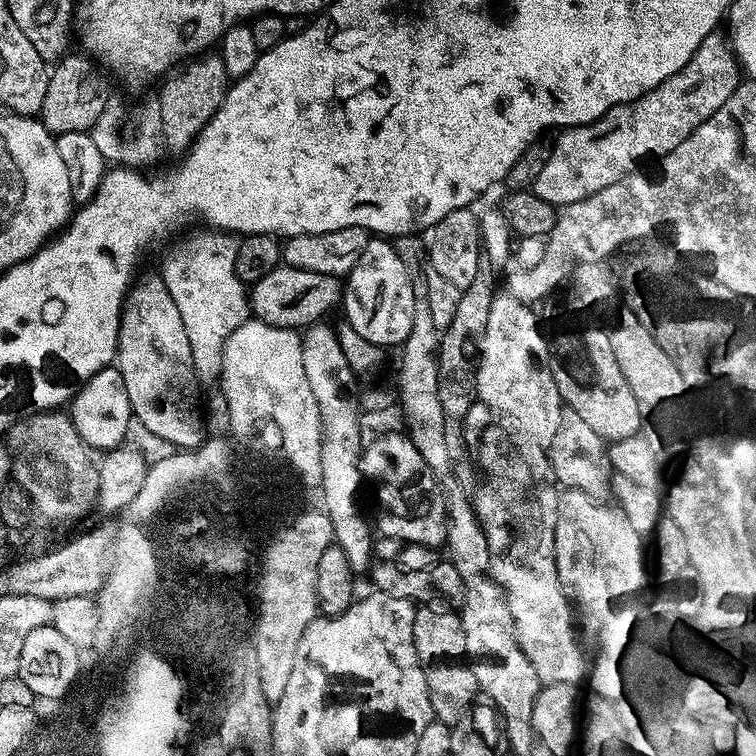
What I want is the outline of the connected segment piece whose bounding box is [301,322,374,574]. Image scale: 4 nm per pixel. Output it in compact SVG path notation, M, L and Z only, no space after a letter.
M328 322L309 324L307 328L303 329L301 348L307 381L310 382L310 387L314 390L314 396L318 400L318 408L321 411L321 426L324 433L321 482L319 484L319 487L324 490L322 508L327 512L330 522L333 523L335 547L340 548L346 554L346 562L350 562L350 570L353 574L360 574L360 572L367 573L374 563L374 528L369 521L369 525L364 521L364 516L360 513L360 468L362 469L360 414L362 415L362 408L358 403L357 393L352 393L354 369L346 358L344 347L340 345L337 329L335 327L331 328Z

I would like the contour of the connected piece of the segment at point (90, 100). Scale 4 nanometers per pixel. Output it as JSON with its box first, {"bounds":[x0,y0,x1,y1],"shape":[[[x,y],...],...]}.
{"bounds":[38,54,110,136],"shape":[[[68,54],[51,69],[45,102],[39,112],[38,119],[49,132],[56,136],[66,134],[70,130],[91,132],[92,127],[102,118],[102,110],[110,103],[108,84],[96,73],[98,64],[87,55]]]}

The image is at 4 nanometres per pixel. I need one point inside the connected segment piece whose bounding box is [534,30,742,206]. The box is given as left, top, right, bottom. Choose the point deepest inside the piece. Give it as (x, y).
(587, 158)

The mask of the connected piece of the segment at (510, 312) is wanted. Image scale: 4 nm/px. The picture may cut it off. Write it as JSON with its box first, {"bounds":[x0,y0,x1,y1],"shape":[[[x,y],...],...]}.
{"bounds":[476,294,565,442],"shape":[[[496,294],[490,306],[490,318],[487,325],[486,342],[483,343],[480,373],[477,375],[476,395],[489,404],[489,409],[505,412],[512,416],[523,428],[532,431],[532,435],[544,442],[551,442],[560,429],[565,409],[562,407],[560,391],[552,373],[550,363],[550,340],[540,329],[536,316],[527,303],[509,294]]]}

